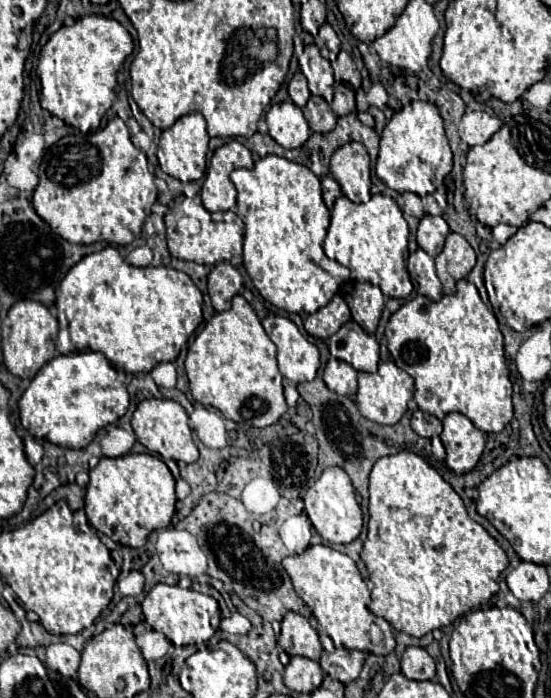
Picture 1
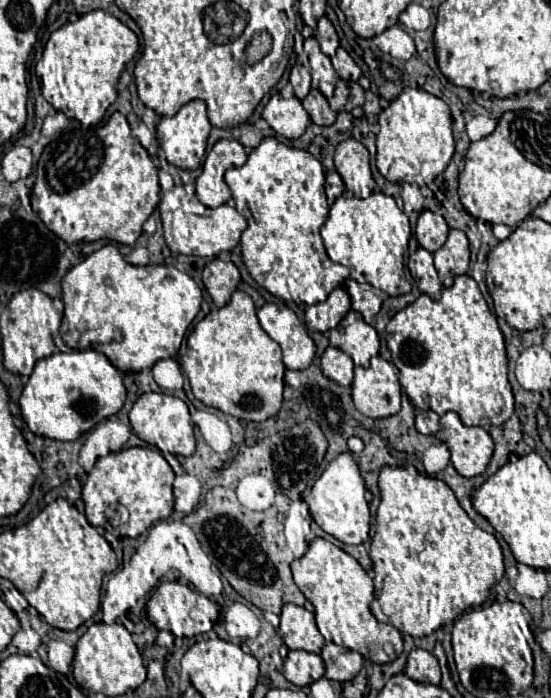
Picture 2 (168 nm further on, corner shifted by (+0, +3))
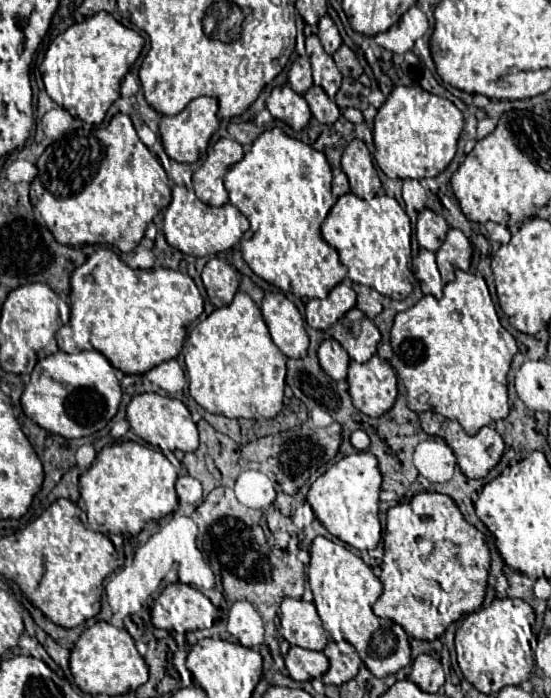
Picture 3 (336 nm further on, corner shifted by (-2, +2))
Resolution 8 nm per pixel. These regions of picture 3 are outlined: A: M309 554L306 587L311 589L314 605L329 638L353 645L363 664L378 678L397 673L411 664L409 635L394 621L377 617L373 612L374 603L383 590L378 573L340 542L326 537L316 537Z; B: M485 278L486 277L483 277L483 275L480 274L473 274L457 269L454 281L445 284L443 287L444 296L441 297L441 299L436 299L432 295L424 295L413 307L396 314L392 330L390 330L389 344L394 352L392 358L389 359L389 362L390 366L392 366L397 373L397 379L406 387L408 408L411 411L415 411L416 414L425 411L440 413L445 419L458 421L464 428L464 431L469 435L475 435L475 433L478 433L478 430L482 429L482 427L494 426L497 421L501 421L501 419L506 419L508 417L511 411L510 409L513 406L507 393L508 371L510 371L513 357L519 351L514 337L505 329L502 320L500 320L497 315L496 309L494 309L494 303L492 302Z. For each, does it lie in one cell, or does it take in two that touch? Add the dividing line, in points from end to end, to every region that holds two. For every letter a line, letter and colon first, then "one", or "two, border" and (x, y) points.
A: one
B: one

